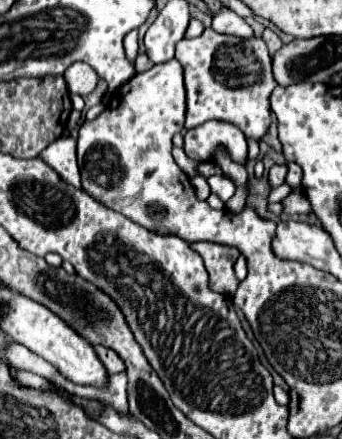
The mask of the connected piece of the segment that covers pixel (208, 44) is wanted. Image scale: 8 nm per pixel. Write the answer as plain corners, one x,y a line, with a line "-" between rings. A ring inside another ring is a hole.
208,27
196,39
182,39
176,45
176,59
184,67
186,129
198,127
210,119
218,119
238,125
246,139
260,141
268,133
272,123
270,95
278,83
272,73
268,47
262,39
220,35

